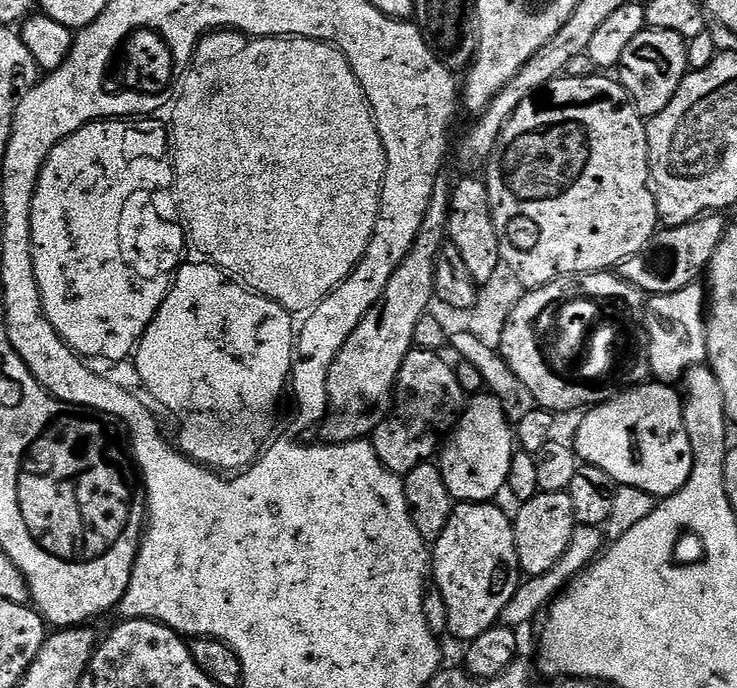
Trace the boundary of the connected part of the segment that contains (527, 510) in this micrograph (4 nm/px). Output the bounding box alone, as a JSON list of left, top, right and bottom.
[512,491,577,577]

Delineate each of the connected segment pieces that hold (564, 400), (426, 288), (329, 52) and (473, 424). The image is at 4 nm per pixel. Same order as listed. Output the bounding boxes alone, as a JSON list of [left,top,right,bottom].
[[500,270,649,414],[319,178,452,444],[164,30,386,308],[438,394,514,504]]

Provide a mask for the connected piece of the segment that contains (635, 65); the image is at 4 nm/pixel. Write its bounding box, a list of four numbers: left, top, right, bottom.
[618,27,689,118]

